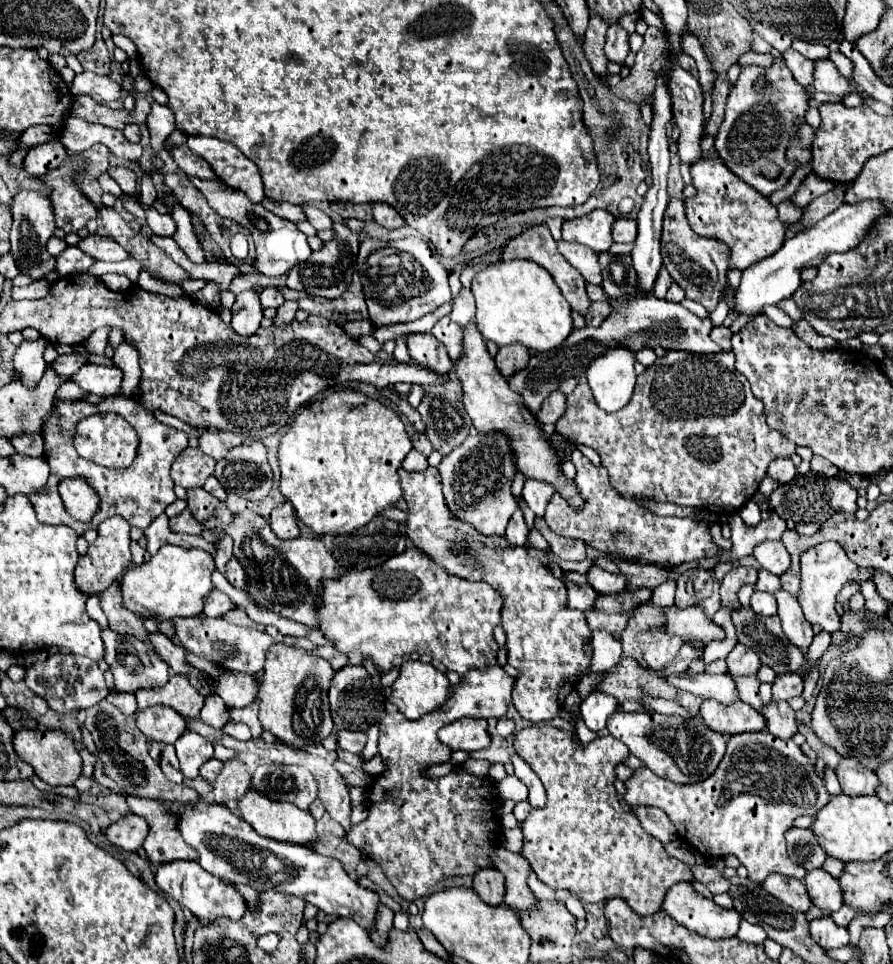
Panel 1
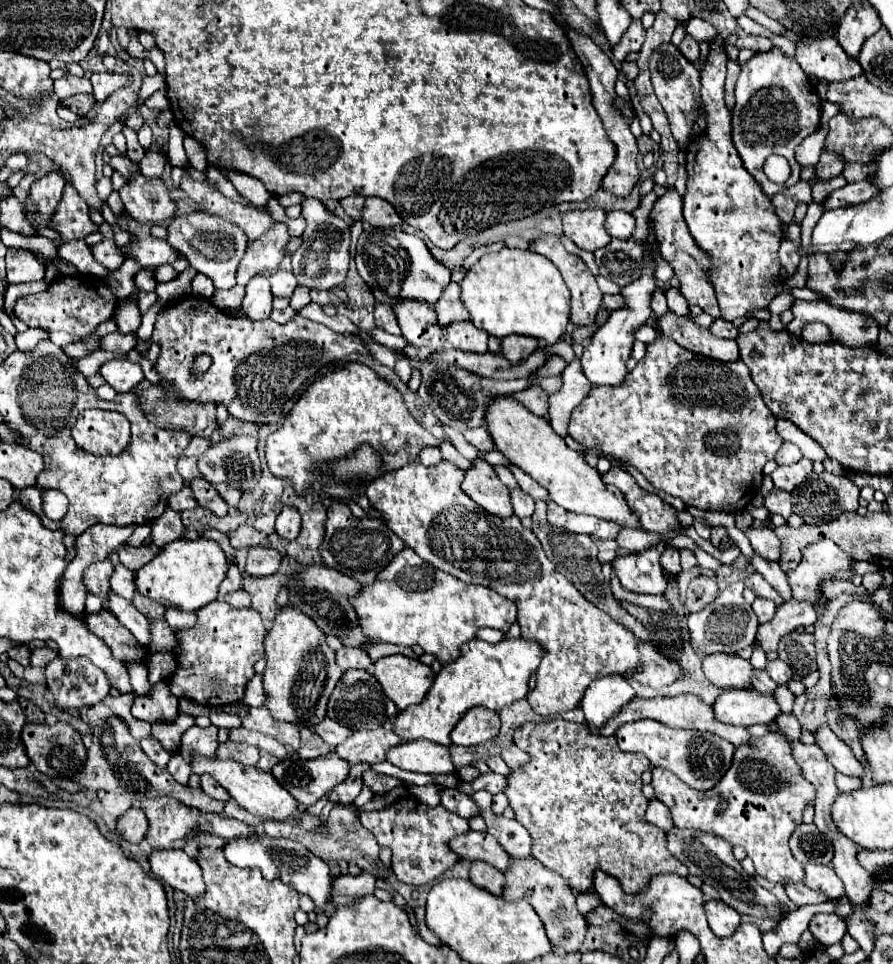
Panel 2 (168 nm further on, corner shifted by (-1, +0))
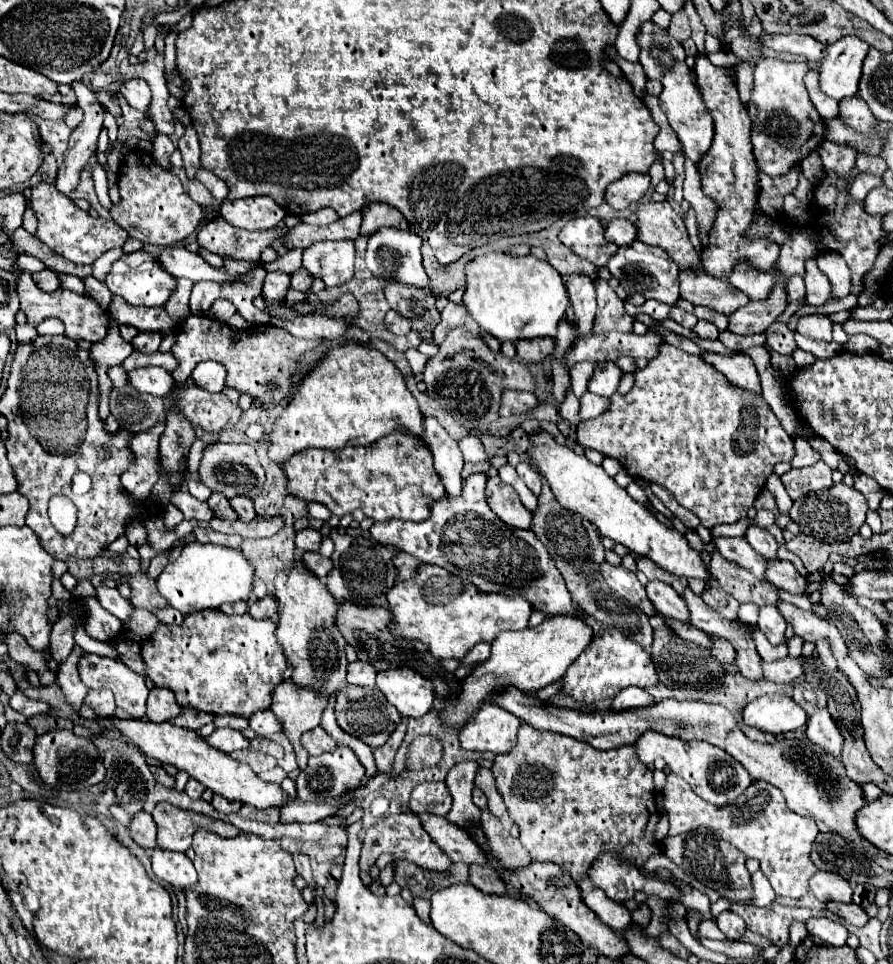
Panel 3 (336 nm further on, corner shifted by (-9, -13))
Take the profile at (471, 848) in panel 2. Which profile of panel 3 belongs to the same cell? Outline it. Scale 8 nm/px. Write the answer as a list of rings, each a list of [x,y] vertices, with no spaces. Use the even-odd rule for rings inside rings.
[[[423,813],[419,815],[425,831],[433,837],[433,841],[447,853],[453,863],[467,863],[467,865],[485,865],[487,855],[481,851],[481,845],[463,829],[449,823],[445,817]]]

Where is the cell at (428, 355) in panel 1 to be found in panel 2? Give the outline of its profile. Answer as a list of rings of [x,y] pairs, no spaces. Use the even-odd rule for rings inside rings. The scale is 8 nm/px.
[[[401,298],[393,304],[393,310],[401,326],[401,332],[409,344],[427,350],[445,348],[447,340],[437,324],[437,314],[425,300],[421,302],[413,298]]]

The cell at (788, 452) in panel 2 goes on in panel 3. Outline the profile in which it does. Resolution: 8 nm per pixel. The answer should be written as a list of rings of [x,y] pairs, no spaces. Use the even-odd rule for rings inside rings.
[[[803,437],[795,439],[795,457],[791,459],[791,467],[795,467],[795,469],[809,467],[809,465],[815,465],[819,459],[821,459],[819,453],[815,449],[811,449]]]

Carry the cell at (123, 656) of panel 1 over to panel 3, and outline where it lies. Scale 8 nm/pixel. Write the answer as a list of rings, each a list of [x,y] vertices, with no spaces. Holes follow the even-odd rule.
[[[95,597],[85,599],[85,605],[87,605],[87,621],[85,621],[87,635],[107,645],[117,643],[117,639],[123,633],[123,623],[119,619],[113,619],[113,615],[109,615],[109,611],[105,611]]]

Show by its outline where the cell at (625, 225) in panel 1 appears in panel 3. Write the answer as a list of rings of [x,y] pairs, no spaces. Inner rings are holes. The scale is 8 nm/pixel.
[[[613,219],[605,229],[605,239],[617,247],[629,247],[637,239],[637,227],[629,219]]]

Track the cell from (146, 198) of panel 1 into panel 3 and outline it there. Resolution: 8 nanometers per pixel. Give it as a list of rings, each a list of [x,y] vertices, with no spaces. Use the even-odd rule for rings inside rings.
[[[157,135],[155,139],[153,139],[153,161],[159,165],[159,167],[163,167],[165,171],[171,171],[171,161],[169,159],[165,159],[165,155],[169,153],[173,153],[175,151],[175,147],[173,147],[173,143],[171,143],[171,139],[167,137],[167,135]]]

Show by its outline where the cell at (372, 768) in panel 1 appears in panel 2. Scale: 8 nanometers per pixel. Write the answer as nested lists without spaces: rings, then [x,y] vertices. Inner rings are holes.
[[[411,740],[403,742],[401,746],[395,746],[387,754],[387,762],[403,770],[425,772],[425,774],[455,772],[449,750],[431,740]]]

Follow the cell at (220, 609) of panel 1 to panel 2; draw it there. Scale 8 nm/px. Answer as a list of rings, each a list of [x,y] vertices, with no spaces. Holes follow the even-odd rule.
[[[237,590],[233,594],[227,594],[223,600],[229,602],[233,608],[247,608],[247,606],[251,606],[251,596],[245,590]]]

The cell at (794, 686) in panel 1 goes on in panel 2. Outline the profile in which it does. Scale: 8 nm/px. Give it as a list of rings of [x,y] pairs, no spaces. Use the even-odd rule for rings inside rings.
[[[769,660],[765,666],[765,672],[771,676],[775,684],[787,684],[793,678],[793,670],[783,660]]]

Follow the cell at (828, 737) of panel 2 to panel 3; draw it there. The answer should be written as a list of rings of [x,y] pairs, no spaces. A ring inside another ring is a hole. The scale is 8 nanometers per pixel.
[[[817,709],[815,711],[815,715],[807,723],[807,731],[805,733],[807,733],[807,739],[813,745],[821,747],[827,755],[831,755],[835,759],[841,757],[843,739],[841,739],[841,733],[839,733],[839,729],[837,729],[837,725],[831,719],[827,709]]]

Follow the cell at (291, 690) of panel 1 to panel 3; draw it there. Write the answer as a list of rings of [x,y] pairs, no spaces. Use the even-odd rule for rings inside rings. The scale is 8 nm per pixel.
[[[295,563],[291,569],[283,569],[275,579],[275,597],[279,601],[279,621],[275,637],[283,647],[287,663],[293,667],[293,683],[297,687],[309,687],[309,691],[321,691],[321,695],[337,695],[345,687],[347,657],[345,639],[333,625],[337,603],[327,591],[325,583]]]

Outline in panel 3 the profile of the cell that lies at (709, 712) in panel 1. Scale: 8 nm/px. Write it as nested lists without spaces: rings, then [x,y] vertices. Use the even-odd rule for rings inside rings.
[[[763,695],[743,707],[743,721],[753,729],[781,735],[803,727],[807,723],[807,715],[785,695]]]

